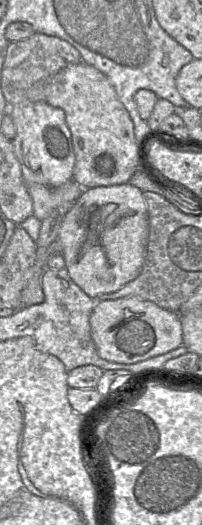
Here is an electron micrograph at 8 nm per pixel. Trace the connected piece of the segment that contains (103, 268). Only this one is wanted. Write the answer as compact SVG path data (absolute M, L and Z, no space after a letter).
M123 183L84 189L64 215L57 240L70 278L90 298L120 290L141 272L149 235L143 191Z

